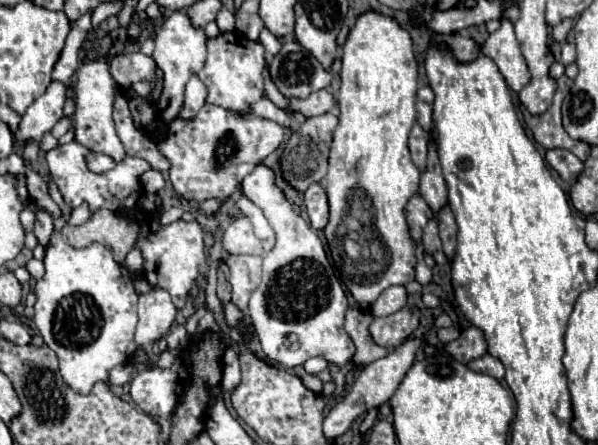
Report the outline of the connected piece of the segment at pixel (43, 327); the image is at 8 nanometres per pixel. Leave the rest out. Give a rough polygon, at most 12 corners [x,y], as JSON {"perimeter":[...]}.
{"perimeter":[[54,231],[34,323],[88,395],[134,359],[132,275]]}

